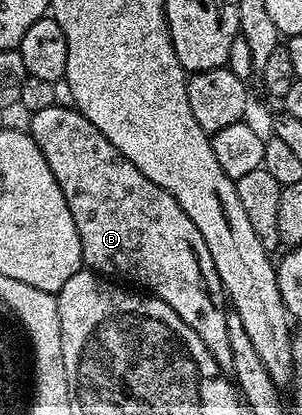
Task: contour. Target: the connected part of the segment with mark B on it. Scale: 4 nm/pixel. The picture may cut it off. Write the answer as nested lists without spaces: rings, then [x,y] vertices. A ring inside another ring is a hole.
[[[56,103],[52,107],[44,107],[44,111],[29,114],[28,132],[40,147],[44,159],[48,159],[48,167],[52,167],[56,183],[60,183],[60,191],[64,191],[64,199],[80,235],[85,268],[110,279],[135,281],[139,290],[168,303],[168,307],[172,307],[172,311],[176,311],[176,315],[180,315],[180,319],[184,319],[184,323],[204,339],[204,347],[208,347],[222,372],[232,374],[226,290],[222,288],[220,275],[216,275],[216,263],[212,263],[212,251],[208,251],[204,235],[196,231],[196,223],[184,215],[184,207],[180,207],[164,187],[156,187],[140,167],[124,159],[124,155],[104,139],[101,131],[84,114],[66,105]]]

